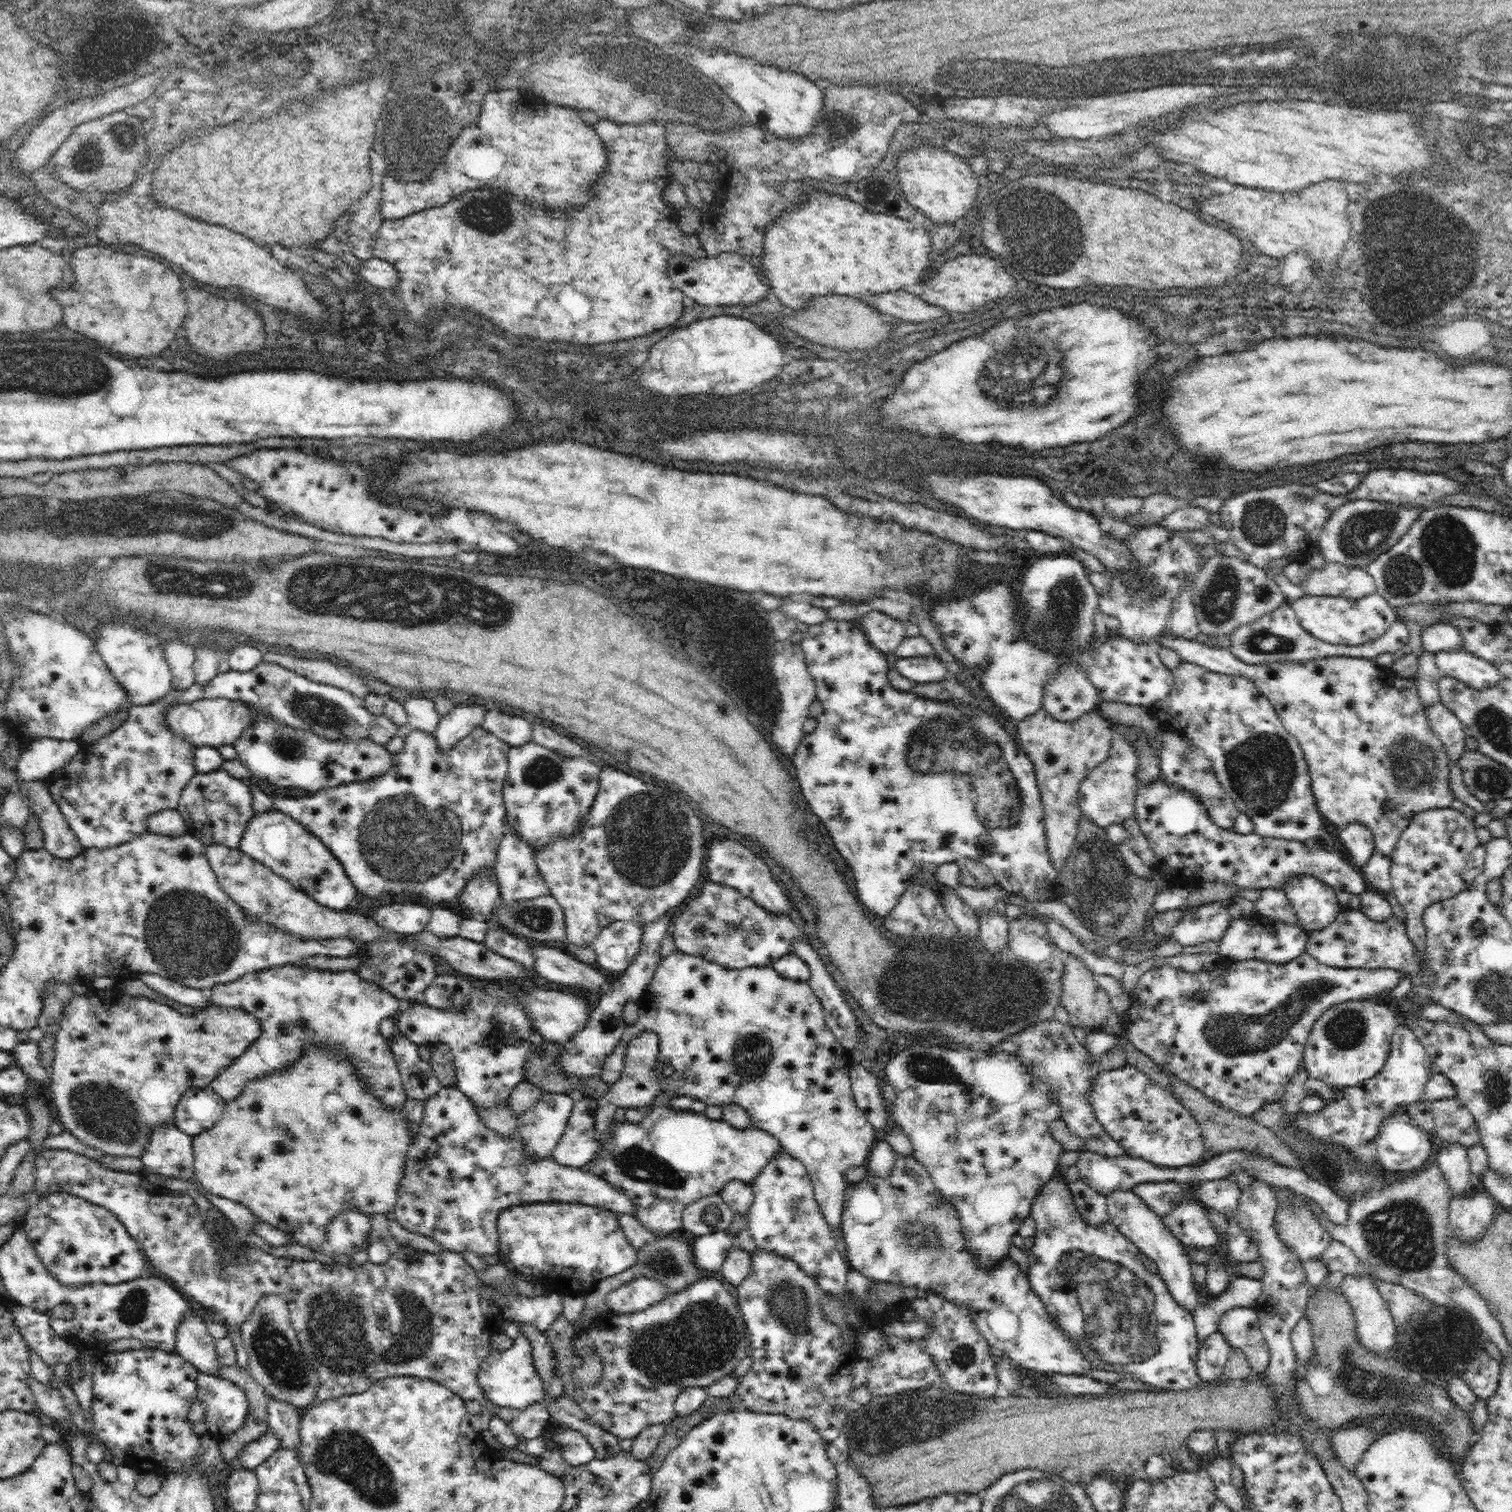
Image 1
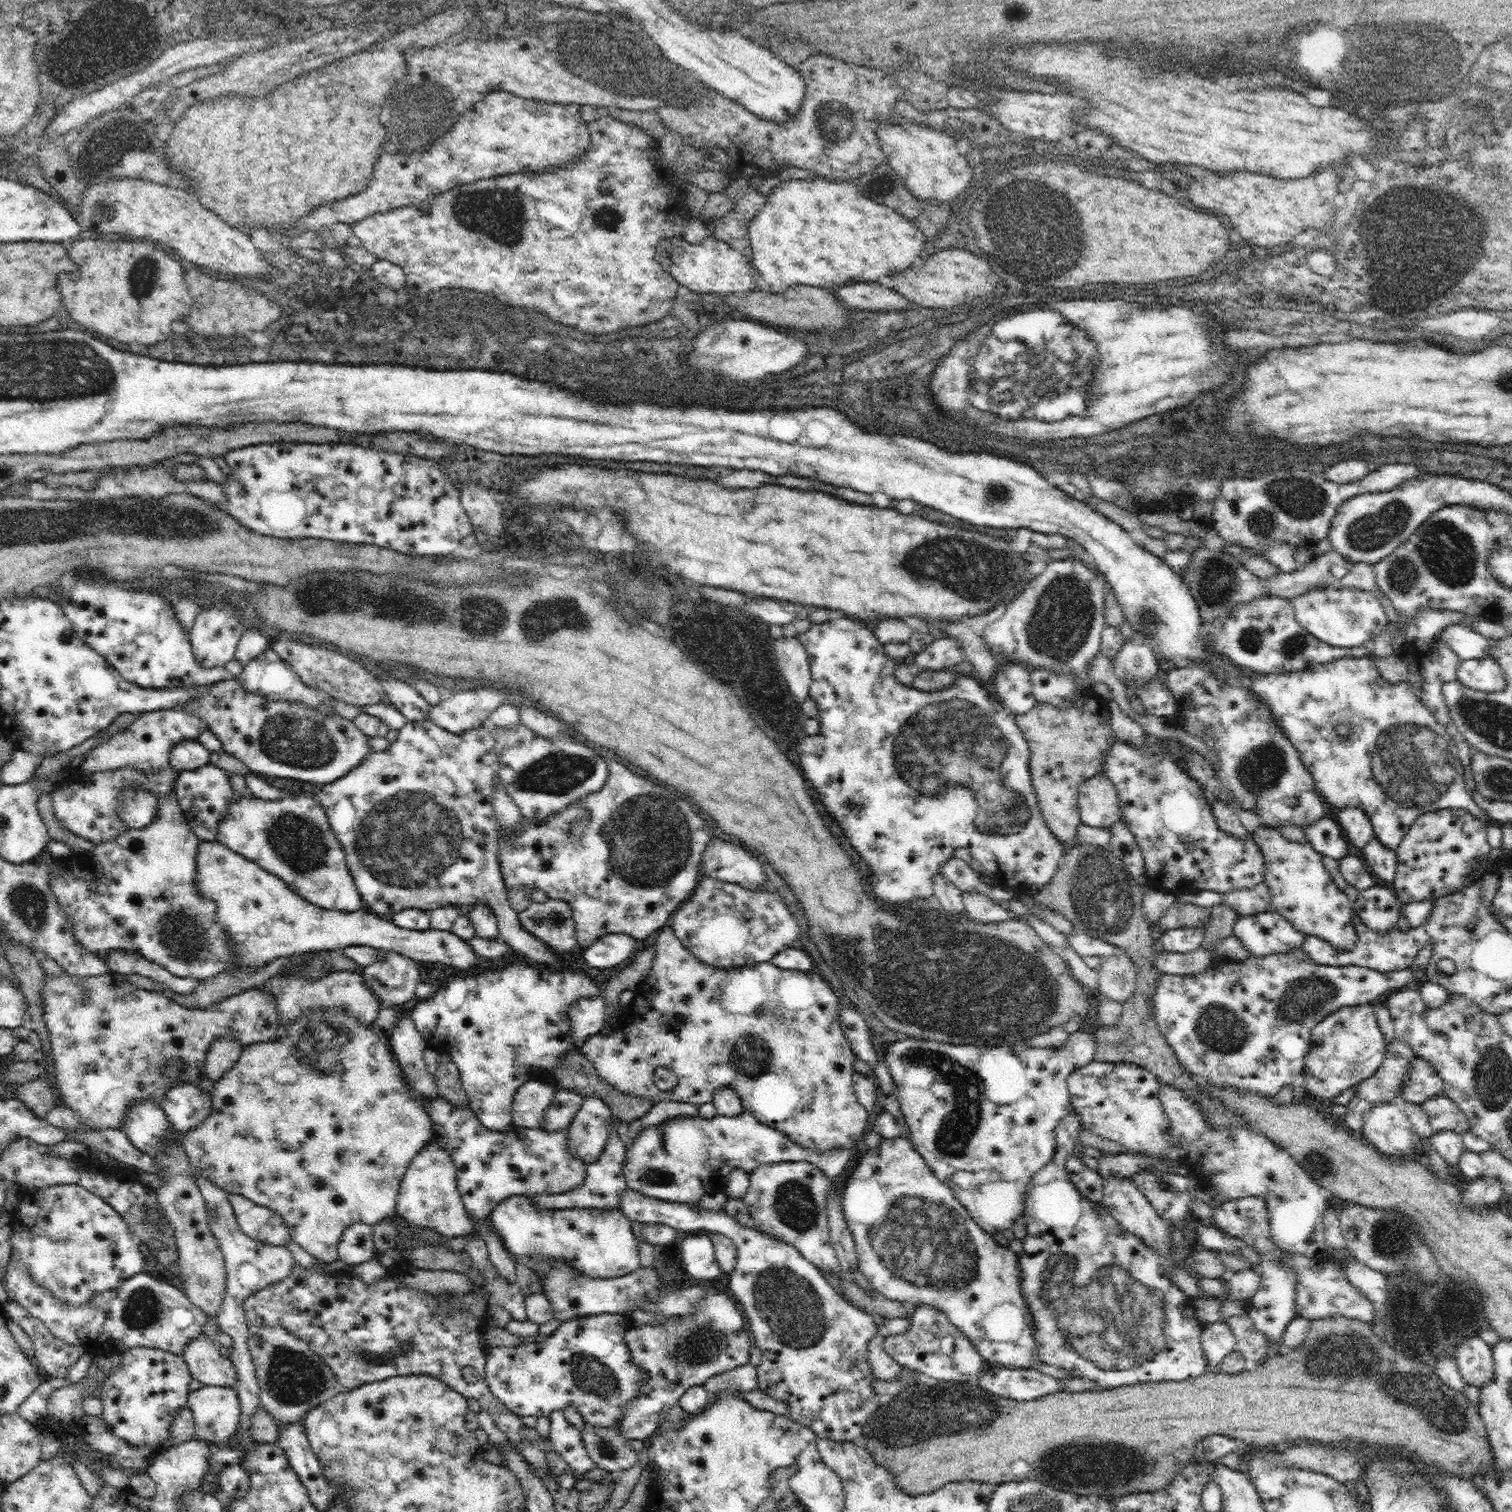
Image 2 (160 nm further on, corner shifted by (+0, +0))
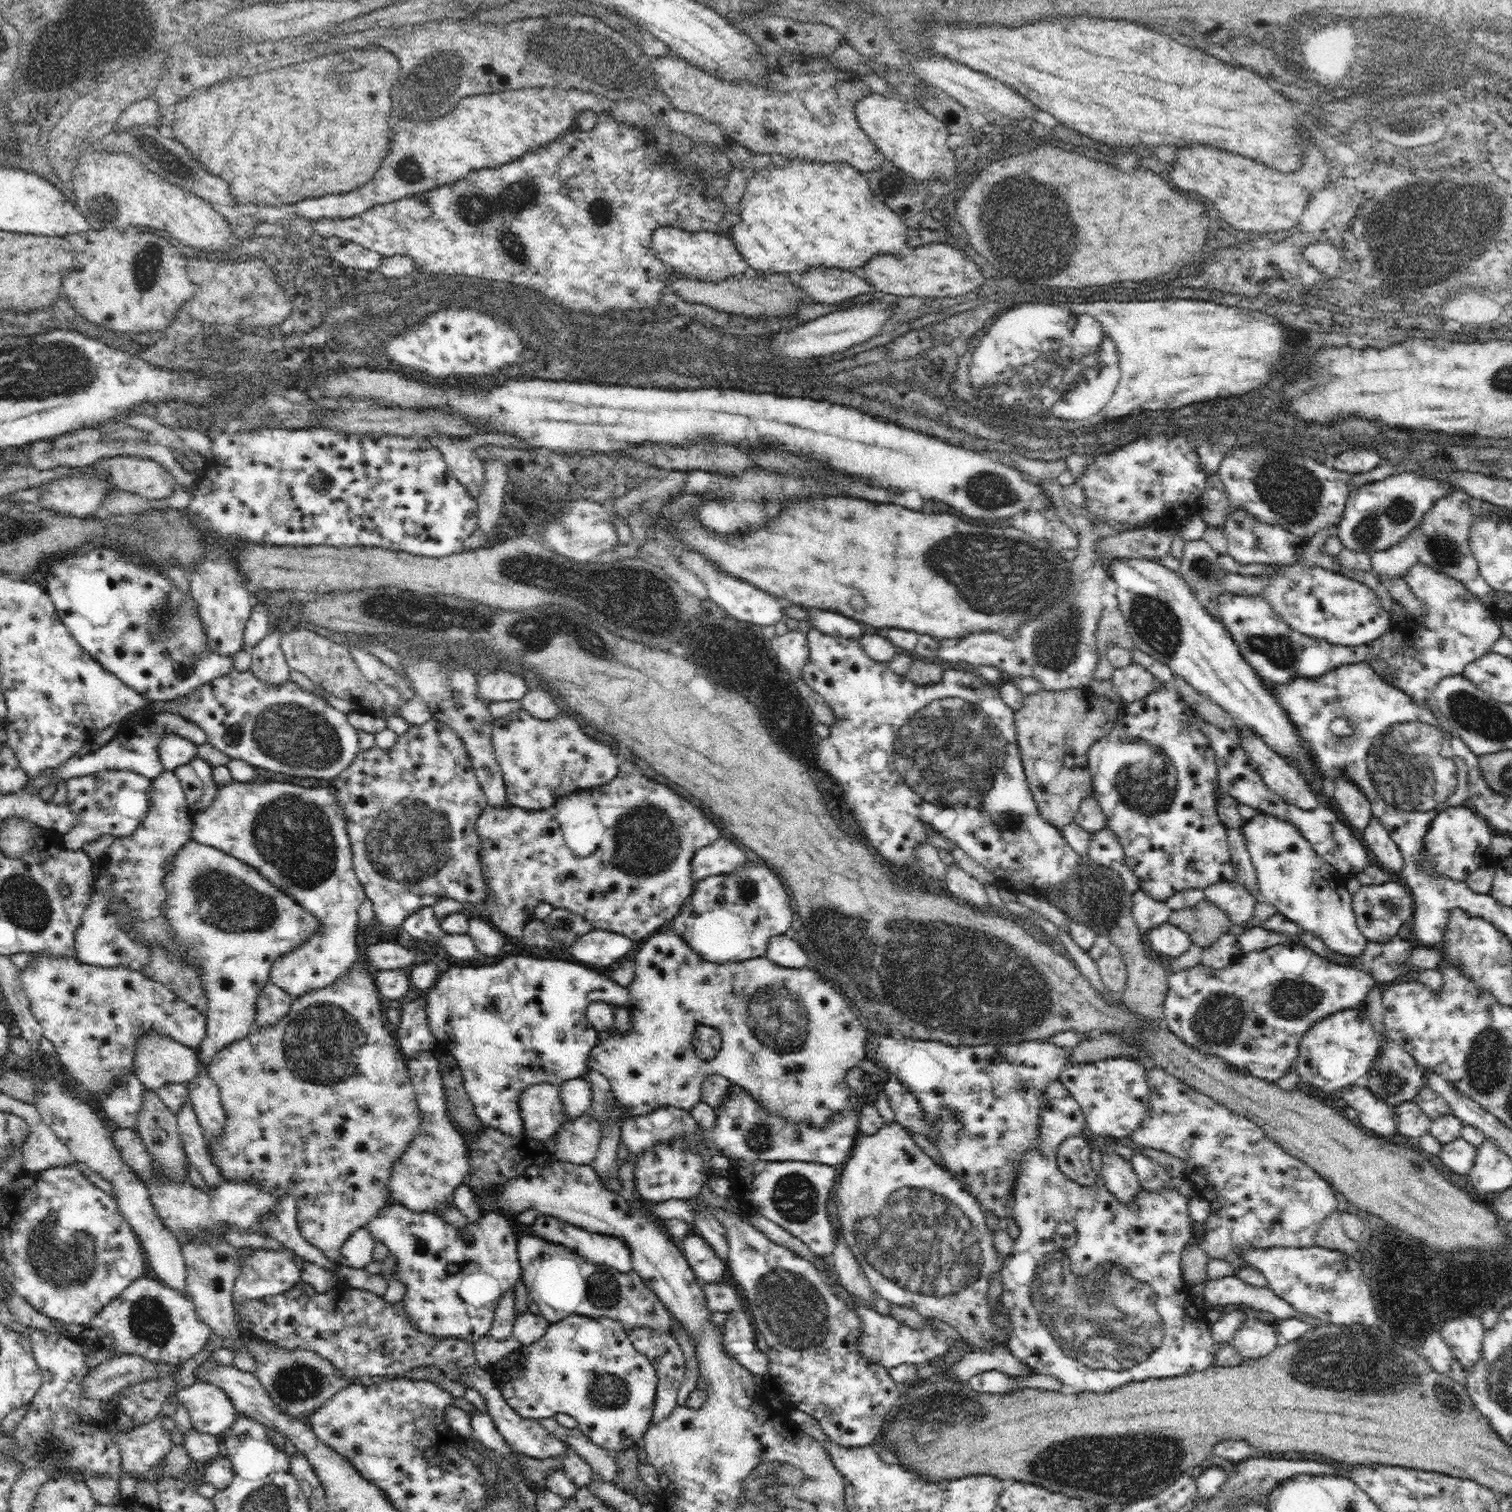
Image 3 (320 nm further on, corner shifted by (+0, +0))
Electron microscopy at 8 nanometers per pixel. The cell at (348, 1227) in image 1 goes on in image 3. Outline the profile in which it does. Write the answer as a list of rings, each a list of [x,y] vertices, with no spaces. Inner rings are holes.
[[[366,1227],[356,1229],[340,1247],[338,1265],[362,1269],[373,1261],[372,1250],[375,1240]]]

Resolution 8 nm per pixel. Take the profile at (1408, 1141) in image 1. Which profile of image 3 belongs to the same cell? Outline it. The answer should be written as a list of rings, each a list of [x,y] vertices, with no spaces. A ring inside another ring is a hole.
[[[1362,1083],[1350,1085],[1343,1090],[1343,1099],[1358,1114],[1358,1124],[1376,1136],[1388,1137],[1398,1134],[1395,1107],[1376,1098]]]

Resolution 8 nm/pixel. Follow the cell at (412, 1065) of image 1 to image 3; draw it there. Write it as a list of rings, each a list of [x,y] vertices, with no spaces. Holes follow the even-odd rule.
[[[422,997],[400,1006],[403,1016],[394,1036],[406,1059],[416,1058],[418,1052],[433,1051],[438,1043],[429,1028],[426,1006],[427,1000]]]

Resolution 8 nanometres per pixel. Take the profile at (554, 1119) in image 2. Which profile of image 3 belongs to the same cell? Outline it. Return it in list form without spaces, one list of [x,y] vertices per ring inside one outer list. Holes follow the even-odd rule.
[[[578,1077],[563,1082],[559,1087],[564,1112],[569,1119],[576,1119],[585,1115],[592,1100],[590,1083],[583,1077]]]

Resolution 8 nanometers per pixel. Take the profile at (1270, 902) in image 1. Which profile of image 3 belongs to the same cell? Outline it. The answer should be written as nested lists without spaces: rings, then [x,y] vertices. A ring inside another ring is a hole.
[[[1222,881],[1211,884],[1203,890],[1205,899],[1221,908],[1232,924],[1247,922],[1253,912],[1257,899],[1246,887],[1234,881]]]

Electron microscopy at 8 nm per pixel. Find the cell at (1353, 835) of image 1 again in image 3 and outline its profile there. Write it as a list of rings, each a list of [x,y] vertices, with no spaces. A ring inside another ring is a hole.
[[[1344,775],[1336,777],[1333,783],[1335,809],[1341,811],[1341,818],[1346,819],[1359,835],[1372,820],[1370,801],[1362,789],[1352,779],[1346,779]]]

